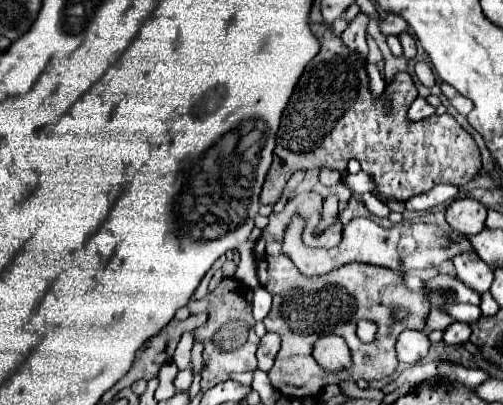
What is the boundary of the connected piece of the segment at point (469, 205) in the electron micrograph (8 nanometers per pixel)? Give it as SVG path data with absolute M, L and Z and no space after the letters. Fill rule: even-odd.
M457 199L447 207L445 219L451 229L463 235L475 235L485 227L487 209L475 199Z

